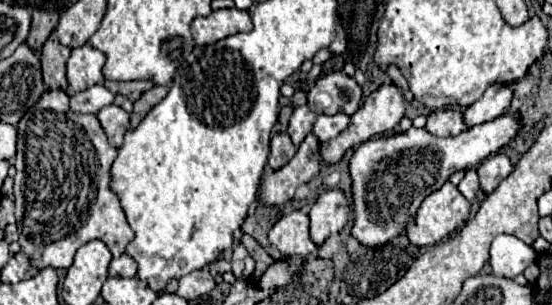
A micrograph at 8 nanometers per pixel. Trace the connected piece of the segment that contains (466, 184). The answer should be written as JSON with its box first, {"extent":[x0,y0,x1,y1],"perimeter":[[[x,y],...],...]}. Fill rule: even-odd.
{"extent":[457,168,479,200],"perimeter":[[[469,168],[463,176],[463,180],[459,182],[457,190],[467,198],[467,200],[473,200],[479,192],[479,180],[477,180],[477,170],[475,168]]]}

